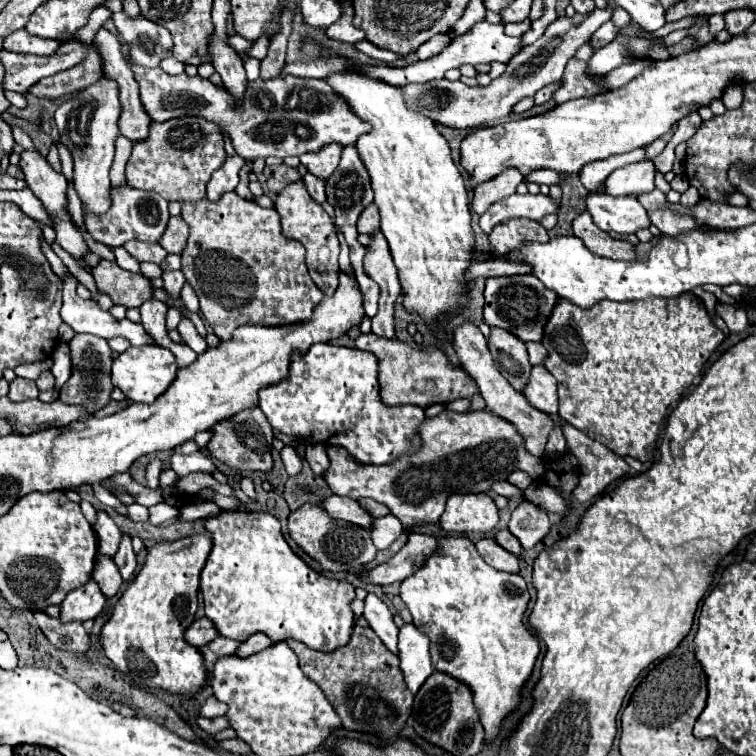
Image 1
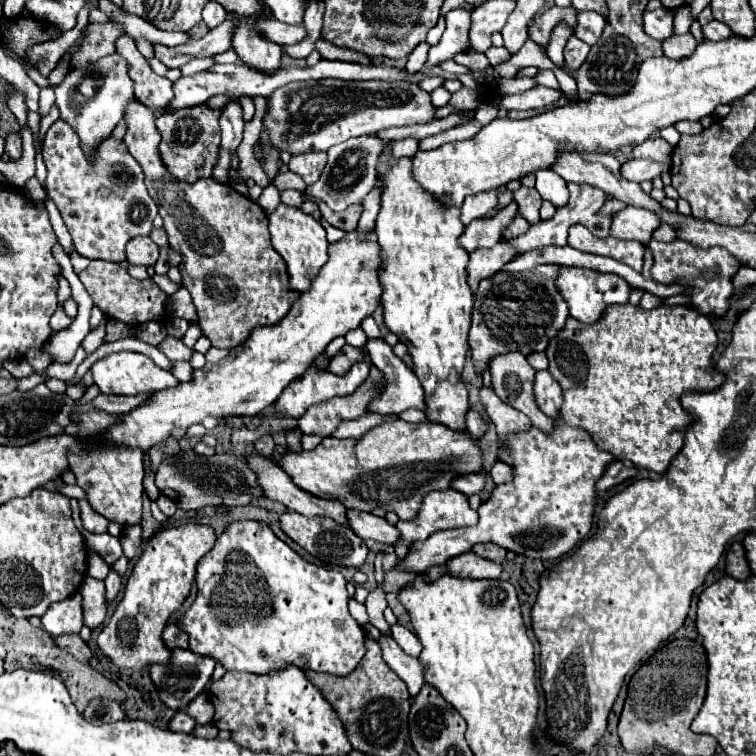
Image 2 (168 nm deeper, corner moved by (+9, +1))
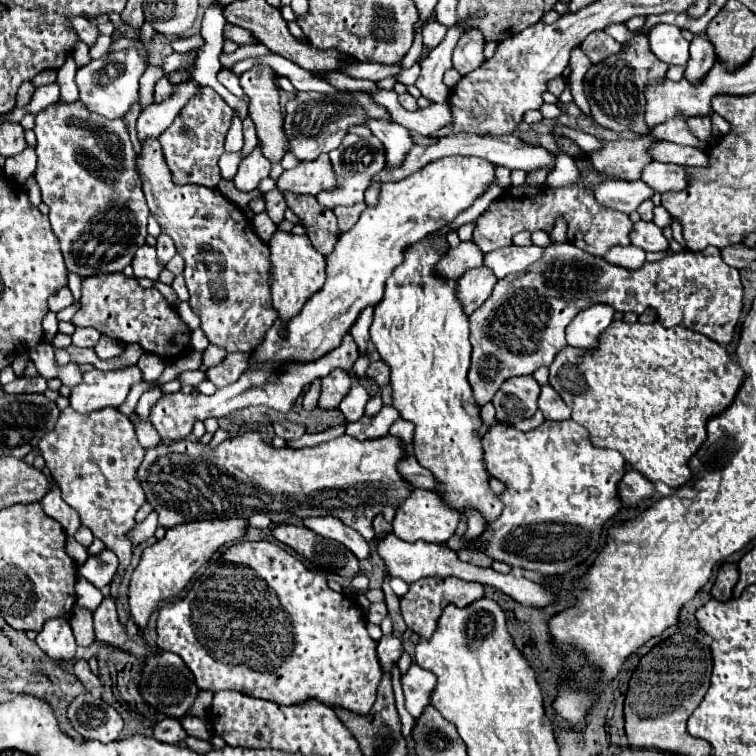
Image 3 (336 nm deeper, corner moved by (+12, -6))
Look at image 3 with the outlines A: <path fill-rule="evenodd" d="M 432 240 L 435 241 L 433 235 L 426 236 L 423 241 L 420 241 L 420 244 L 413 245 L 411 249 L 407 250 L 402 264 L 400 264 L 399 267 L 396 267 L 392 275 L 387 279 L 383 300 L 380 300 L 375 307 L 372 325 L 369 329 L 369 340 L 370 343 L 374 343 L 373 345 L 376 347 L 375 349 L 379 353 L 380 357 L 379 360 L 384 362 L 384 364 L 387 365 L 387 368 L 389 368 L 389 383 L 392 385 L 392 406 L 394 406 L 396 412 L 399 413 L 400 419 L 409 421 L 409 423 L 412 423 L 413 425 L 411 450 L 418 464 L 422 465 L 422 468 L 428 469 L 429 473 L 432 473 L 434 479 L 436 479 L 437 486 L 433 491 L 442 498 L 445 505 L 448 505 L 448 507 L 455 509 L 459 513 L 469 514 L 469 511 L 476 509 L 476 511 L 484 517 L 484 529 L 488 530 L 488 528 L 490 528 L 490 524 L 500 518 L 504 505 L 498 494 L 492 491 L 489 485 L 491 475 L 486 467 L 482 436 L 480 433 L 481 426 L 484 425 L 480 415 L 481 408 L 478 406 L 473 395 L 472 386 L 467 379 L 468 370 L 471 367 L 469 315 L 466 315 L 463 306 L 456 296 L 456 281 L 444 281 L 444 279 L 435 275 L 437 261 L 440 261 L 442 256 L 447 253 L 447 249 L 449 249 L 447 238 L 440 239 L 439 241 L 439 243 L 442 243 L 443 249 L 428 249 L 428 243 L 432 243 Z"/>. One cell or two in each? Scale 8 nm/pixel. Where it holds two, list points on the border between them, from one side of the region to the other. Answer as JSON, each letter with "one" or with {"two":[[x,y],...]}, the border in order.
{"A":"one"}

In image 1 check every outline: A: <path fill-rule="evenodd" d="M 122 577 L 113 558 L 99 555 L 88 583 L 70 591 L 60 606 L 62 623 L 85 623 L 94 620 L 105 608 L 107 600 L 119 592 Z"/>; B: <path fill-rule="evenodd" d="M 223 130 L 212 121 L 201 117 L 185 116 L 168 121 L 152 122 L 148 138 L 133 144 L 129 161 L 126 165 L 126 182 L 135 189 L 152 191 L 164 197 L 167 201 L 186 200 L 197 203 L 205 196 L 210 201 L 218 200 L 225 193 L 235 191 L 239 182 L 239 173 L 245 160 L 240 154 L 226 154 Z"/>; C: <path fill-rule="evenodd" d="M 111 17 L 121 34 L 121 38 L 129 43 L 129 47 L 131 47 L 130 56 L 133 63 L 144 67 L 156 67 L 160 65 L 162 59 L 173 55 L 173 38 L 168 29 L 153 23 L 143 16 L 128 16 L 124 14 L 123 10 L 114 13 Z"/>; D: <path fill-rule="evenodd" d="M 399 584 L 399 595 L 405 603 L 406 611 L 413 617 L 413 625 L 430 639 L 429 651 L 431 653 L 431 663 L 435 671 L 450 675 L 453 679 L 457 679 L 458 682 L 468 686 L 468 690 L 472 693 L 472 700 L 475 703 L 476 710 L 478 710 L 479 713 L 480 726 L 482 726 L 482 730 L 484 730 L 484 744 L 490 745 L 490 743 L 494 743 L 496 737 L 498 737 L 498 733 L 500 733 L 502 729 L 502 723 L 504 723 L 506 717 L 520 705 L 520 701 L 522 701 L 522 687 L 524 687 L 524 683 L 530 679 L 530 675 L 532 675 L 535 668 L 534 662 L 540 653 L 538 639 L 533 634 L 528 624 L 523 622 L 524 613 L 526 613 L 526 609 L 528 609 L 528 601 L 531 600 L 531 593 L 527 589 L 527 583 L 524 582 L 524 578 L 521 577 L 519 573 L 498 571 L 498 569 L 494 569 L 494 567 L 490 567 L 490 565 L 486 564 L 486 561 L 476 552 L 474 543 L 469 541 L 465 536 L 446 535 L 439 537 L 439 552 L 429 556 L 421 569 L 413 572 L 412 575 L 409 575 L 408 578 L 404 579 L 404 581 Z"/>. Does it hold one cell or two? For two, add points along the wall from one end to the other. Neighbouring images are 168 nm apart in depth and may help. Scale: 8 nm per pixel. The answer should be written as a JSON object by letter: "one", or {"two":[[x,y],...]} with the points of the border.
{"A":{"two":[[91,579],[97,584],[106,600]]},"B":{"two":[[227,155],[223,163],[208,179],[206,195]]},"C":"one","D":"one"}

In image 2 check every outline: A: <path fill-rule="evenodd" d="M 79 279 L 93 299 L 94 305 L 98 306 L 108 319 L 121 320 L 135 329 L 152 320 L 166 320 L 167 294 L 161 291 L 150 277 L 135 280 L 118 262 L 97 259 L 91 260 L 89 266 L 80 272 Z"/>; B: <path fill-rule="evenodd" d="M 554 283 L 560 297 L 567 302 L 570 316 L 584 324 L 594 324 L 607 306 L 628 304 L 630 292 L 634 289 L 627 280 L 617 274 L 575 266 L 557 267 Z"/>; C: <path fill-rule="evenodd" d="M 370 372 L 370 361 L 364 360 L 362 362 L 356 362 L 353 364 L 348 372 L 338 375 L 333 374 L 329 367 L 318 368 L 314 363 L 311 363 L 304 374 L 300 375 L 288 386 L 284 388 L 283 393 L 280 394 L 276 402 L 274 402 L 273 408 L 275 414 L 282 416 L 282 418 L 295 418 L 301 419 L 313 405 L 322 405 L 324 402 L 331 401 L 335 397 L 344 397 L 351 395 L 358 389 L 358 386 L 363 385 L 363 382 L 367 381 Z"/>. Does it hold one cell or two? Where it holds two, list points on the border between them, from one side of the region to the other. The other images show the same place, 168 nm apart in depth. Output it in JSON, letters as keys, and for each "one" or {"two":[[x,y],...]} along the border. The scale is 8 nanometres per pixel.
{"A":"one","B":"one","C":"one"}

